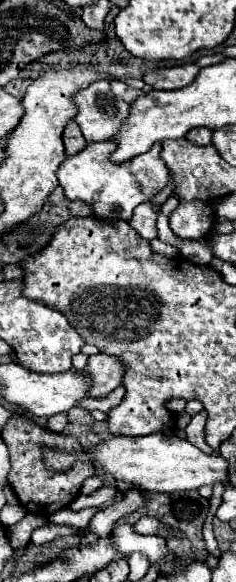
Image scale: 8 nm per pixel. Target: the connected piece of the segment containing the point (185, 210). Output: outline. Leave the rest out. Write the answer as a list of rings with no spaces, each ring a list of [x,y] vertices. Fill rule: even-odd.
[[[182,201],[170,215],[170,229],[182,239],[204,239],[214,229],[216,213],[206,201]]]

